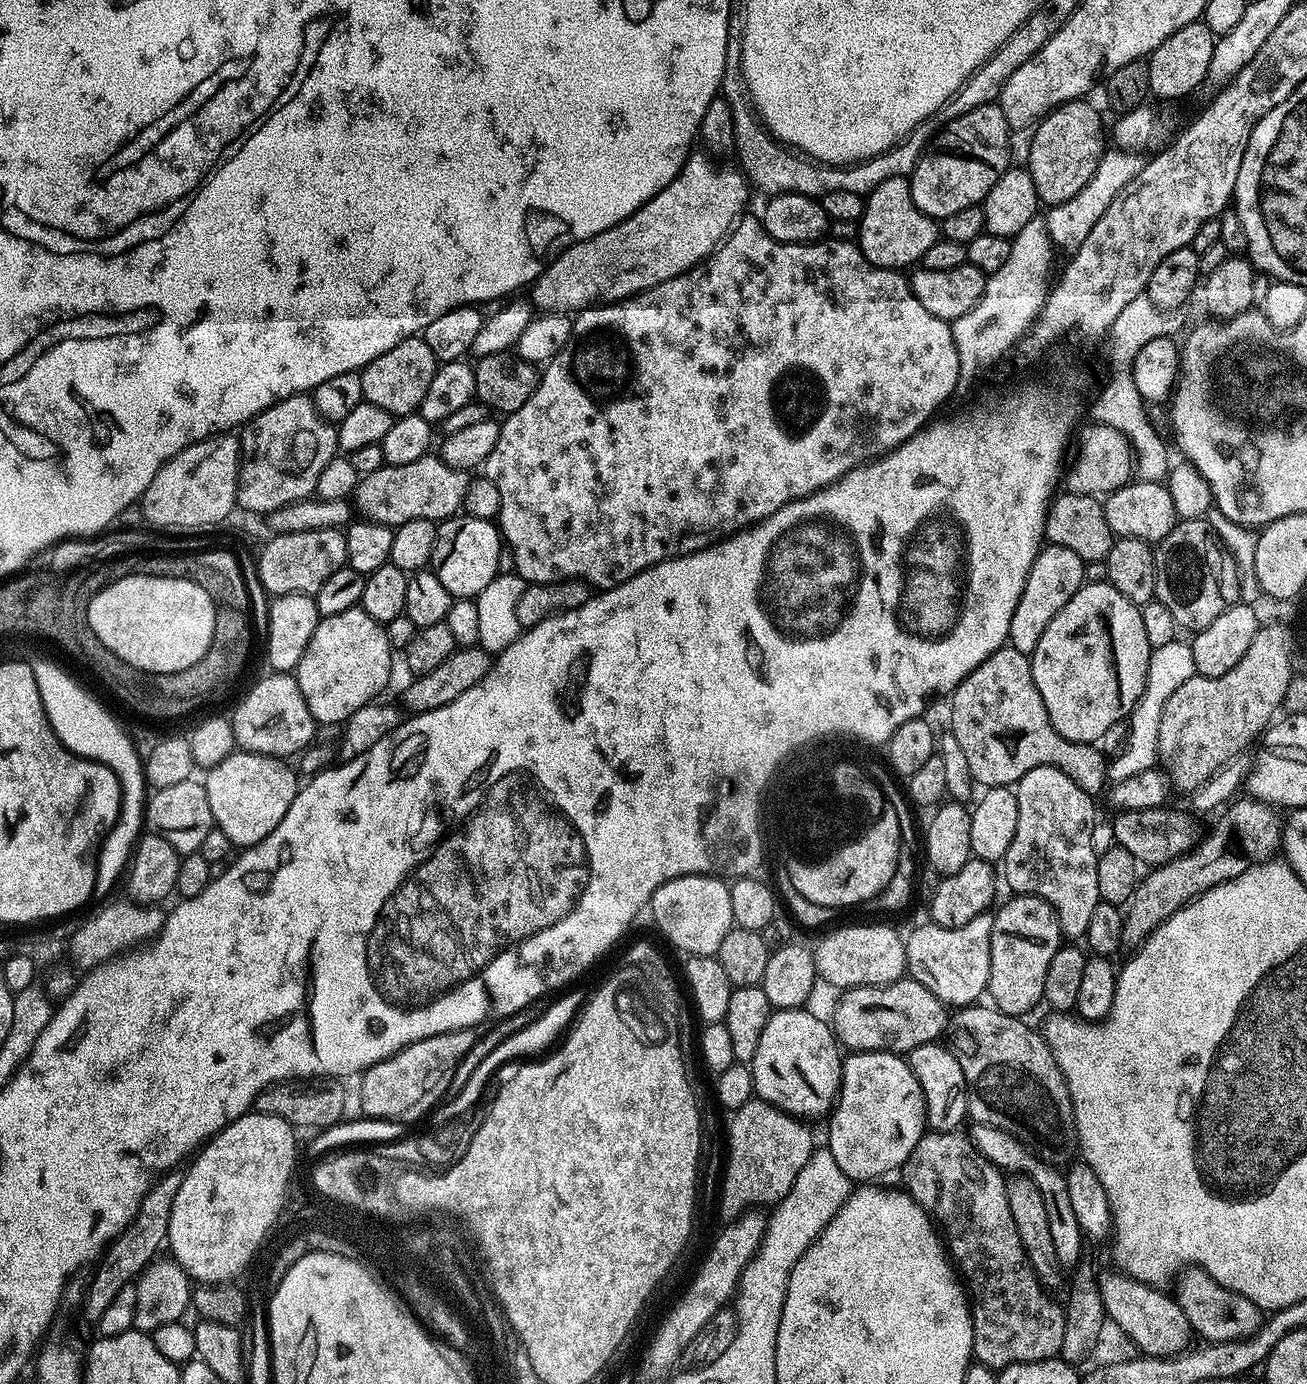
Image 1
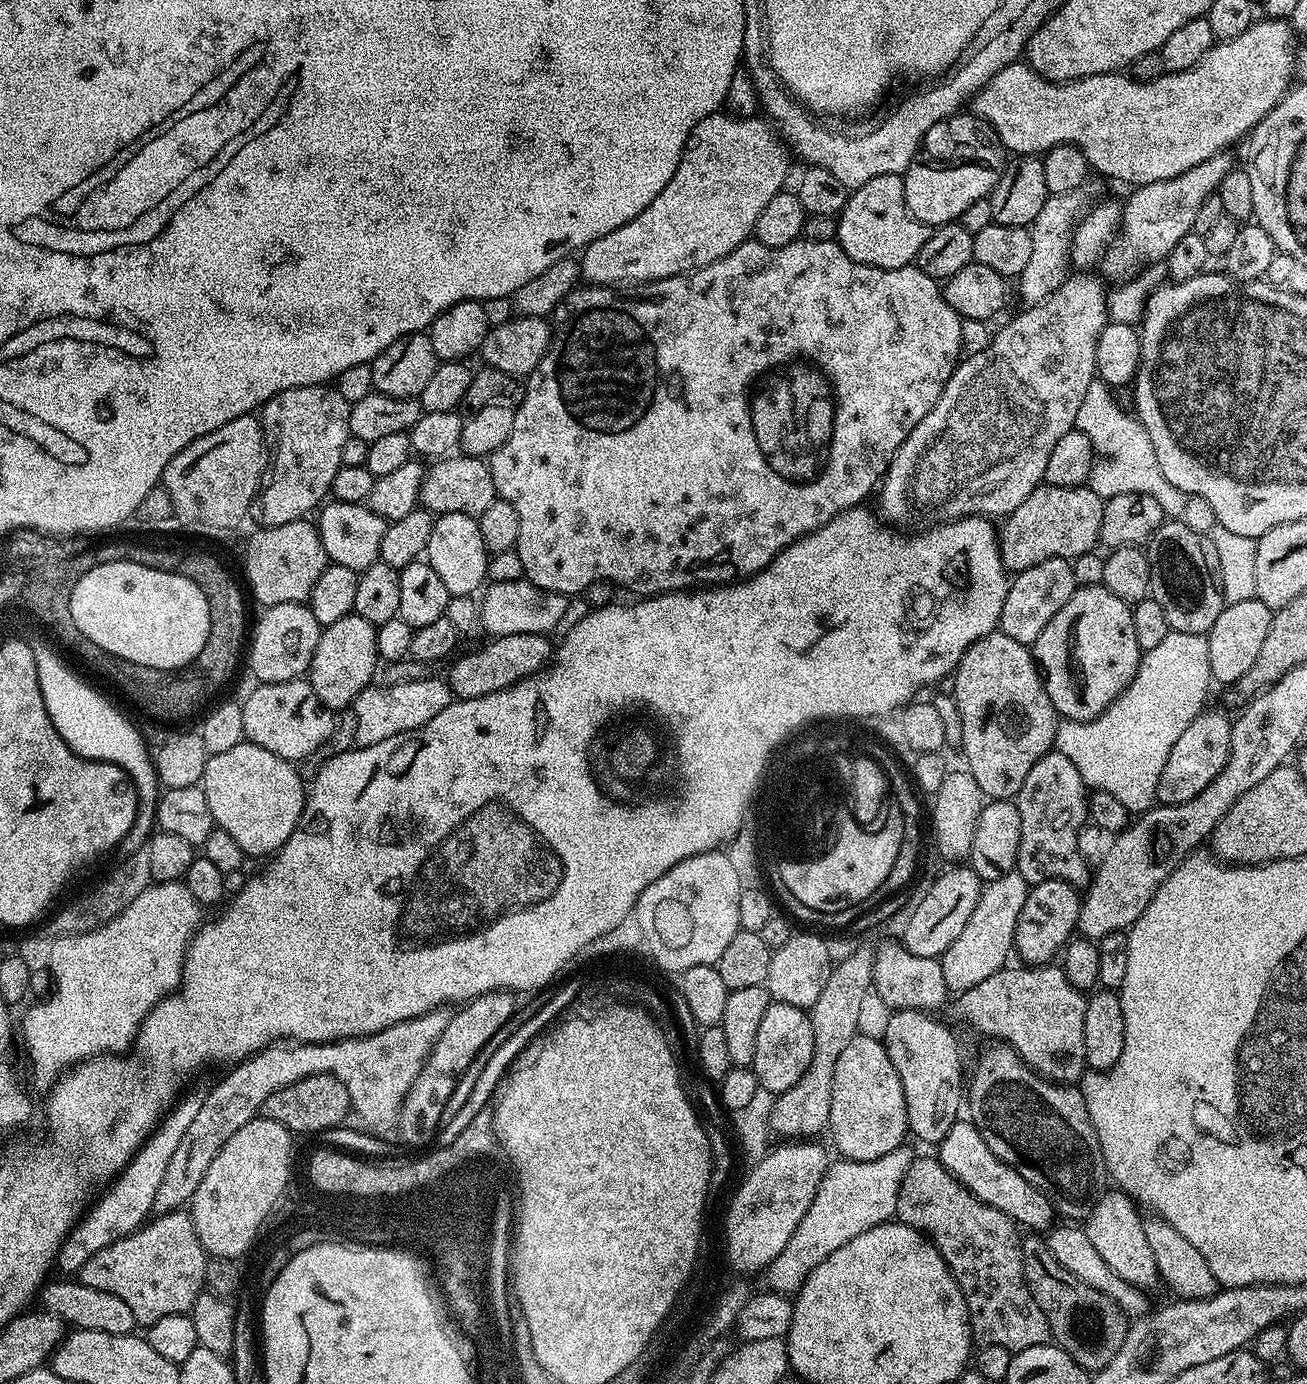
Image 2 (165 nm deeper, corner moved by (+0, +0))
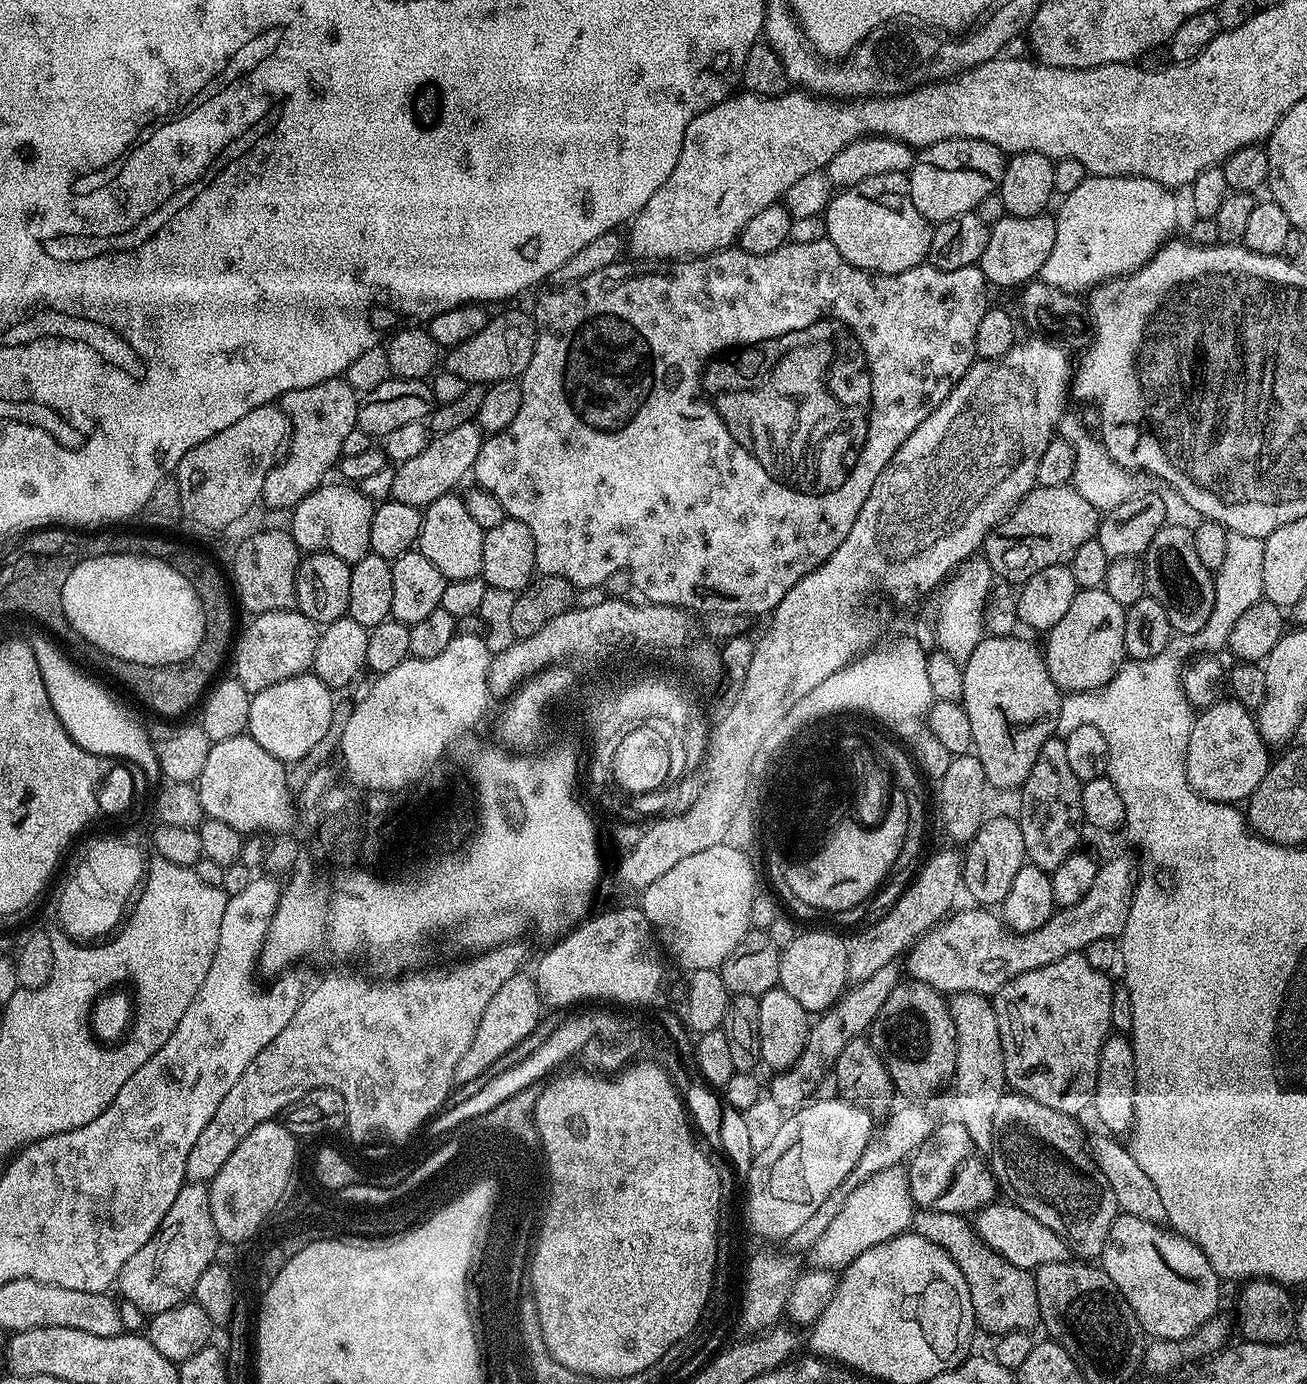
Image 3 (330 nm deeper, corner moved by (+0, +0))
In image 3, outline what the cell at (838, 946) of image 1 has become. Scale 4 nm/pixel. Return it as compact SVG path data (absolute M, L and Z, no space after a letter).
M954 992L948 1000L948 1009L956 1031L956 1112L955 1119L966 1126L970 1138L976 1143L977 1149L988 1150L992 1147L994 1134L994 1110L1006 1091L1004 1079L1004 1051L1002 1038L998 1034L998 1018L992 1009L992 1001L982 992Z

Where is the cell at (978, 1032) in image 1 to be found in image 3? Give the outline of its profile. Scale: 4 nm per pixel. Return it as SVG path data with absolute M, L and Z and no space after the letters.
M1005 1091L1004 1097L1000 1099L998 1106L994 1110L994 1134L992 1135L992 1147L990 1149L990 1167L992 1175L996 1177L997 1185L1003 1191L1005 1188L1013 1196L1009 1197L1015 1201L1018 1207L1026 1210L1026 1214L1038 1218L1038 1222L1042 1222L1042 1226L1050 1226L1050 1230L1054 1230L1054 1234L1058 1234L1062 1239L1068 1241L1073 1249L1080 1248L1081 1254L1084 1255L1081 1257L1096 1258L1104 1249L1104 1243L1110 1234L1110 1226L1116 1220L1118 1209L1114 1190L1110 1190L1110 1182L1106 1178L1106 1174L1102 1174L1102 1170L1096 1165L1096 1159L1090 1151L1089 1137L1087 1135L1084 1137L1084 1128L1079 1124L1080 1122L1077 1117L1067 1116L1058 1110L1050 1110L1050 1106L1042 1106L1042 1102L1038 1102L1029 1096L1023 1096L1020 1092Z

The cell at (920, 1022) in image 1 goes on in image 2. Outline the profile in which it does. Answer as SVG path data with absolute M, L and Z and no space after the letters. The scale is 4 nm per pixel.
M1005 966L1000 969L999 972L993 974L990 978L986 978L986 982L978 982L978 986L974 986L970 990L959 993L958 1000L960 1000L960 1012L977 1028L980 1032L985 1032L986 1035L992 1036L993 1041L1003 1042L1008 1047L1013 1048L1016 1051L1020 1059L1028 1065L1029 1068L1033 1068L1039 1076L1044 1077L1046 1080L1051 1080L1058 1084L1065 1086L1072 1086L1077 1083L1083 1077L1086 1071L1086 1065L1084 1062L1084 1039L1082 1038L1082 1029L1084 1029L1086 1023L1086 1006L1088 1001L1085 993L1080 992L1073 986L1071 982L1066 978L1063 967L1056 966L1019 966L1020 968L1012 968L1013 966Z

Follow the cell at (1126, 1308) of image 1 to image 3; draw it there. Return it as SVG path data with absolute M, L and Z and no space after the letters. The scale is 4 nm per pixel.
M1000 1203L987 1204L974 1216L976 1232L991 1248L1001 1252L1010 1262L1014 1262L1014 1266L1029 1270L1041 1268L1050 1262L1062 1262L1069 1259L1068 1241L1062 1239L1058 1234L1054 1234L1054 1230L1050 1230L1050 1226L1042 1226L1042 1222L1038 1222L1038 1218L1026 1214L1026 1210L1022 1210L1015 1203Z

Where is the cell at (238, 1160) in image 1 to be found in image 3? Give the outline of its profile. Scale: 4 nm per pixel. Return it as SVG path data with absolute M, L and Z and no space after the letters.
M283 1123L260 1124L250 1130L250 1134L238 1142L238 1150L226 1158L226 1166L222 1166L222 1170L218 1170L216 1177L208 1184L208 1209L220 1240L238 1245L252 1240L248 1232L260 1224L260 1216L276 1204L276 1196L280 1196L280 1188L284 1188L288 1164L292 1164L292 1142L295 1138L288 1140Z

